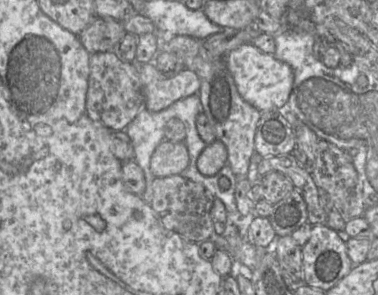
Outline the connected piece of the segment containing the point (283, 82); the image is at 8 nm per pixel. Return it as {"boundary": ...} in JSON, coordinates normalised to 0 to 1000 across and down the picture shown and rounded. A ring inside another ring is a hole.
{"boundary":[[[648,146],[595,190],[598,224],[616,258],[638,329],[685,376],[738,373],[765,339],[775,302],[772,231],[725,186],[693,176],[667,146]]]}

